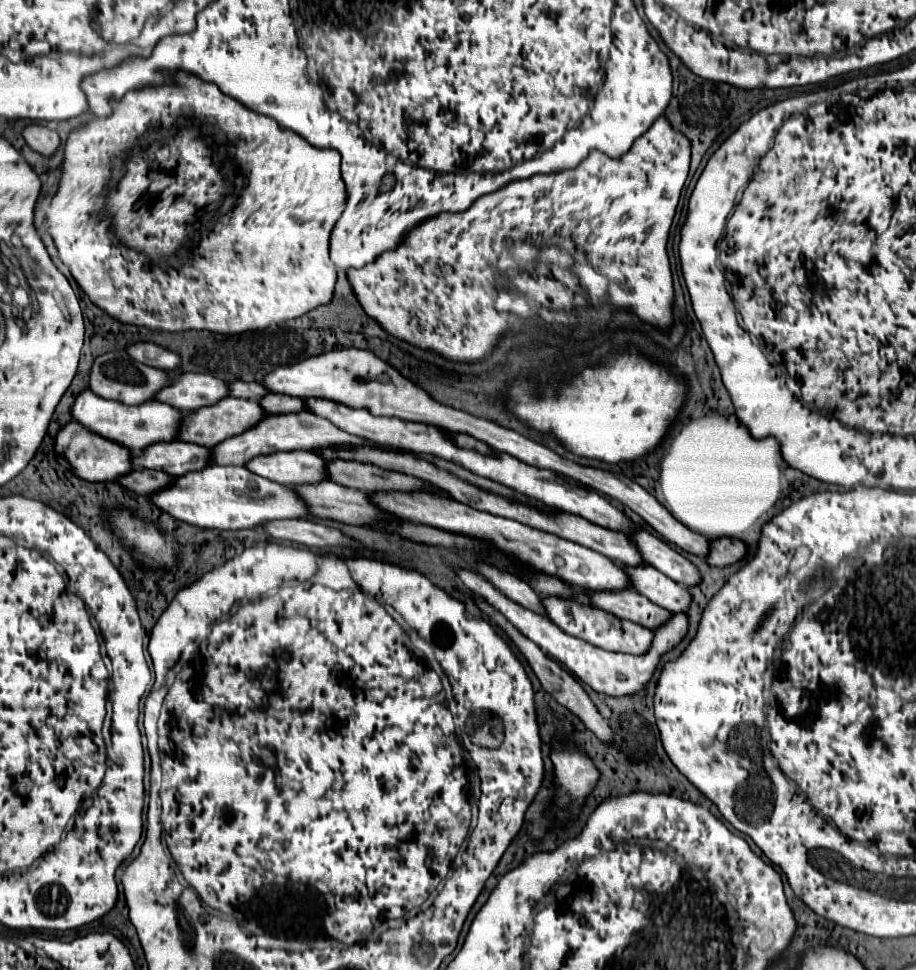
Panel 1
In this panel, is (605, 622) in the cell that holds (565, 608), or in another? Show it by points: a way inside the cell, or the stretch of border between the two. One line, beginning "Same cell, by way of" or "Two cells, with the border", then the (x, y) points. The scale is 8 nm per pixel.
Same cell, by way of (584, 611)

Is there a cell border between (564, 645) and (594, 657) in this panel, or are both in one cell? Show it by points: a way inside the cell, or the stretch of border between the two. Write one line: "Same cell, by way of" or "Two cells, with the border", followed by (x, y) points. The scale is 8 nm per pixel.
Same cell, by way of (578, 651)

